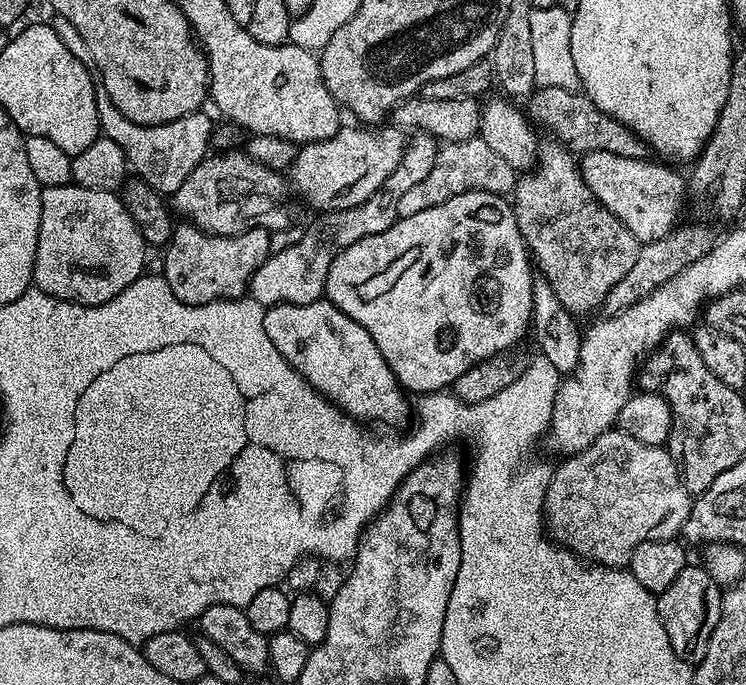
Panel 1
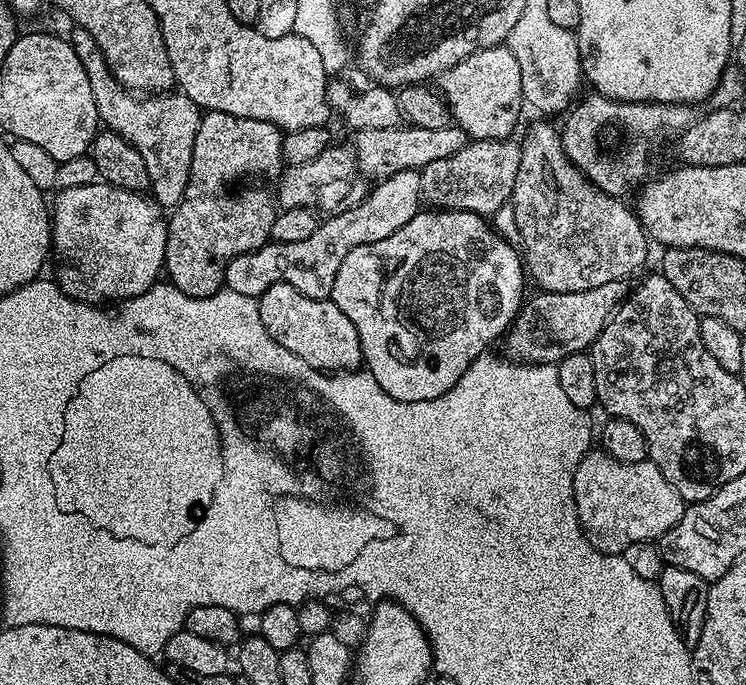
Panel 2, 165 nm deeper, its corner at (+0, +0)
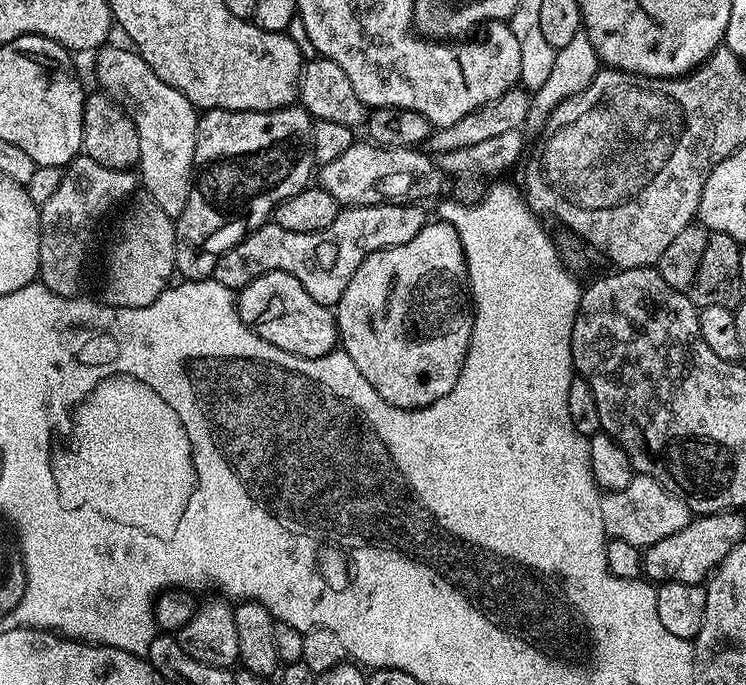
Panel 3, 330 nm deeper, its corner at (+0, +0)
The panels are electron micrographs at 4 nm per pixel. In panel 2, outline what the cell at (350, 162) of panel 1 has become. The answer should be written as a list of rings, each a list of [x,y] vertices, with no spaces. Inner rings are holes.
[[[408,124],[386,130],[362,130],[353,135],[350,147],[356,158],[356,165],[365,176],[379,182],[398,174],[402,170],[422,170],[438,158],[448,158],[469,143],[470,137],[461,128],[449,126],[442,130],[426,130],[422,126]]]

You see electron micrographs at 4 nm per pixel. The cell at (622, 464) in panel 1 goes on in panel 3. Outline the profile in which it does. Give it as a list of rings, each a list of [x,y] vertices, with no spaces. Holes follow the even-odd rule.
[[[639,474],[633,475],[626,490],[607,493],[600,505],[605,537],[630,542],[630,546],[641,550],[654,542],[662,542],[662,538],[670,538],[670,534],[678,534],[690,519],[688,508],[682,501],[671,496],[654,478]]]

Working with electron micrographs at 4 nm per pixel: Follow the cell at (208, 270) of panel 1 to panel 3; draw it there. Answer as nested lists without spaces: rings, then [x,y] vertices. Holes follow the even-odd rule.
[[[289,106],[287,108],[275,108],[269,112],[235,112],[229,108],[207,109],[196,121],[196,149],[194,150],[194,162],[192,163],[192,189],[186,198],[186,210],[175,217],[176,226],[176,272],[184,280],[206,280],[213,275],[215,264],[220,256],[230,251],[236,244],[248,236],[249,232],[258,230],[263,224],[269,223],[272,212],[286,198],[298,194],[303,188],[309,187],[314,176],[314,161],[312,159],[312,126],[313,118],[303,106]]]

